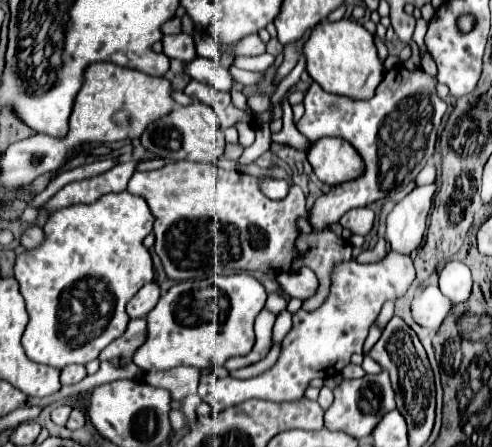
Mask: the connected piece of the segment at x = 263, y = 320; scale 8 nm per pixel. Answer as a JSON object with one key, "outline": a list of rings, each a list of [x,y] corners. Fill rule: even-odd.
{"outline":[[[263,309],[259,313],[259,317],[255,319],[255,345],[253,345],[251,353],[241,355],[241,357],[229,357],[225,361],[225,369],[233,371],[233,369],[241,369],[241,367],[247,367],[247,365],[253,365],[253,363],[261,361],[271,349],[273,323],[275,323],[275,315],[269,313],[267,309]]]}

